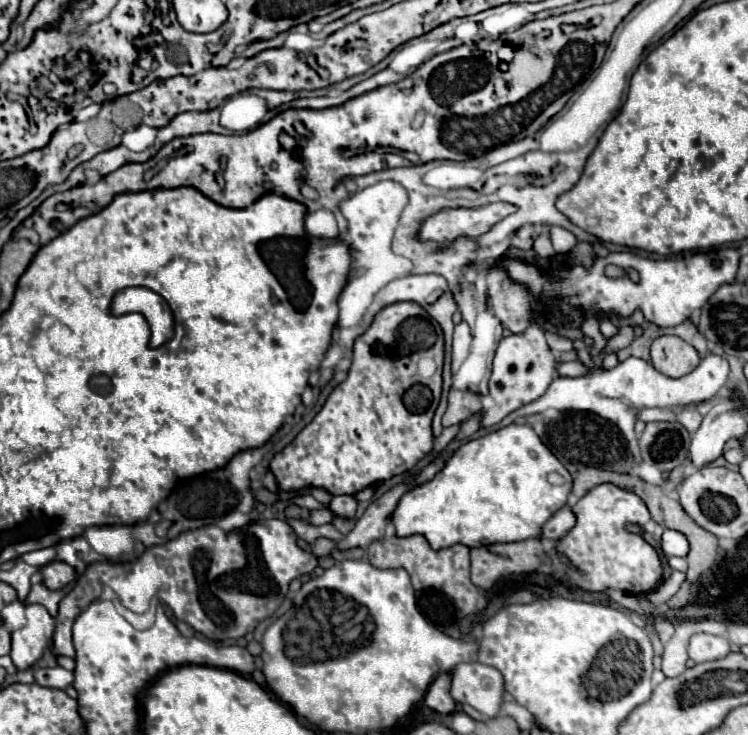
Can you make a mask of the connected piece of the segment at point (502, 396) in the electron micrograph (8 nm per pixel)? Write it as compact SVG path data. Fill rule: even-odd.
M531 325L523 333L503 337L493 359L493 375L489 379L489 391L491 395L495 395L495 405L483 413L483 427L491 427L515 409L539 399L547 391L549 383L557 377L557 365L559 361L549 349L545 335L539 327Z

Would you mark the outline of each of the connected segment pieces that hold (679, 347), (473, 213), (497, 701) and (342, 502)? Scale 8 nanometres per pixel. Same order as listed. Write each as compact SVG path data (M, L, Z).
M663 335L651 343L651 363L667 377L683 377L699 365L697 351L675 335Z
M491 203L479 209L443 209L433 217L425 219L419 231L419 239L447 243L459 235L477 237L479 233L485 233L487 229L491 229L491 225L511 215L513 211L515 207L507 203Z
M461 663L453 669L451 697L469 703L485 717L497 717L503 703L503 675L499 669L483 663Z
M339 495L339 497L331 497L331 501L329 501L327 509L329 509L333 515L341 517L341 519L351 519L351 517L355 515L357 501L355 501L355 497L351 497L351 495Z

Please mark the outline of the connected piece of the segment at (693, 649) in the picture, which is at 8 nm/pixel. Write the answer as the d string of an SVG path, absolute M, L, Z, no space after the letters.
M695 633L689 643L689 657L695 663L705 663L705 661L715 661L731 653L729 641L723 637L707 635L707 633Z

